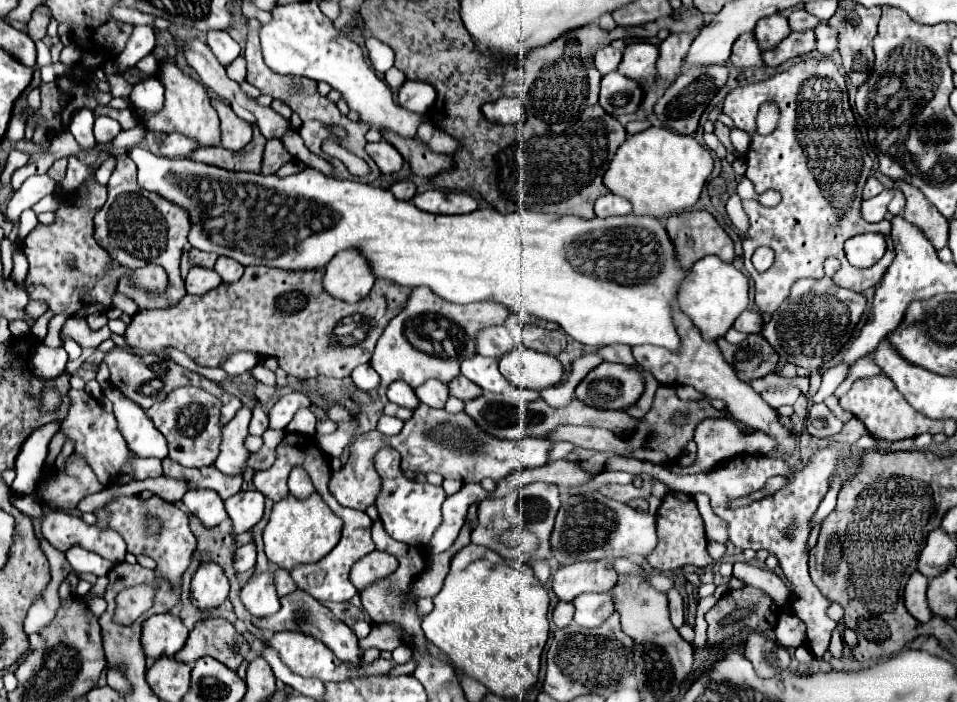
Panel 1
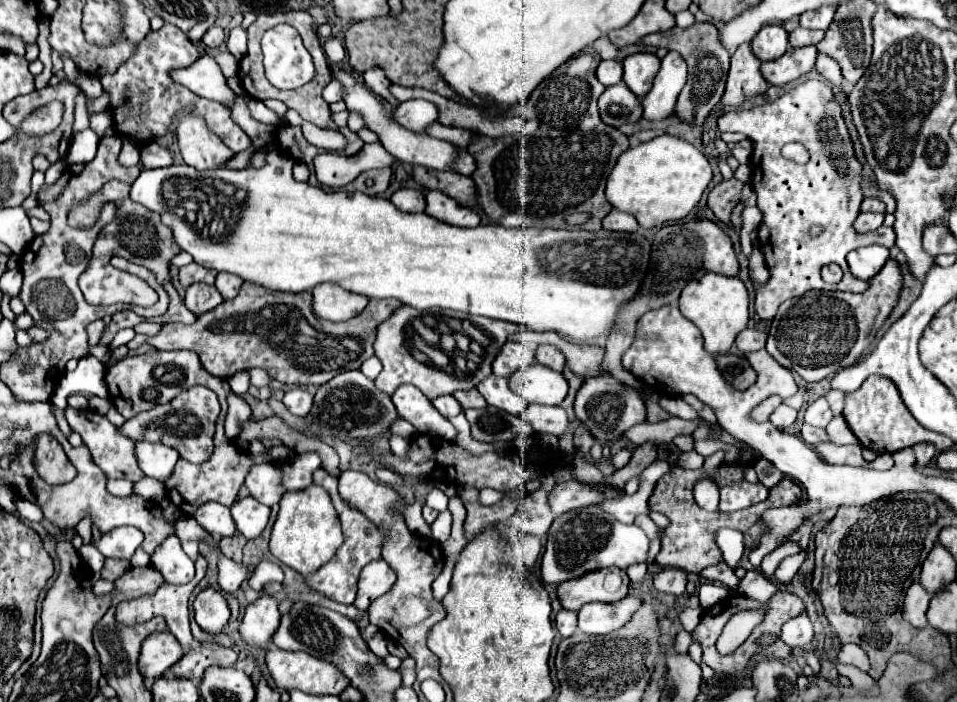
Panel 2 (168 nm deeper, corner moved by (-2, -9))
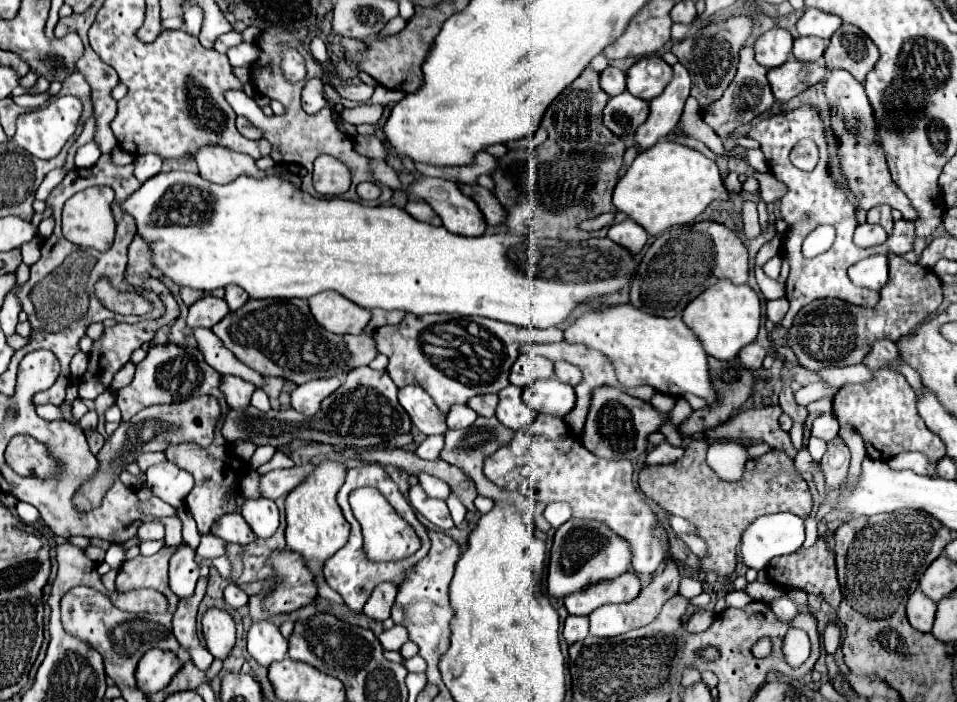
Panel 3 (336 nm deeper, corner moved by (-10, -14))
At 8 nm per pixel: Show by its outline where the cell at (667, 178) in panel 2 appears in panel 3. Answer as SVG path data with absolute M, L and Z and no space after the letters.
M667 140L657 142L655 146L641 152L613 190L615 208L625 212L653 236L665 232L671 226L693 222L713 200L725 198L727 190L717 164L697 150Z

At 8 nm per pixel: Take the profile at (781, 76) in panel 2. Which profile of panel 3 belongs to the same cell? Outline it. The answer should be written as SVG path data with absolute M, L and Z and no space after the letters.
M789 58L783 66L771 68L767 72L767 80L773 88L773 94L777 100L787 102L793 96L801 94L809 86L817 84L825 76L827 68L823 60L817 62L799 62L795 58Z

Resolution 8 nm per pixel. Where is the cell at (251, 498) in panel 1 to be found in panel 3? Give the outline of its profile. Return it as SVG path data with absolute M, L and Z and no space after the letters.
M267 498L245 500L241 514L257 538L271 538L279 526L279 510L275 502Z

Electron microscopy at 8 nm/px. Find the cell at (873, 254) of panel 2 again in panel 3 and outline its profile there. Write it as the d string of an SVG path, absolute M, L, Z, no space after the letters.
M873 254L869 258L863 258L855 262L849 268L849 278L853 284L869 288L869 290L881 290L887 282L887 256Z

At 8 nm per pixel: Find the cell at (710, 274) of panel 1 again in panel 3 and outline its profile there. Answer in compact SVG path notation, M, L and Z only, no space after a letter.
M717 280L711 288L701 292L689 306L683 310L683 322L695 332L703 342L705 352L717 360L731 360L739 350L751 344L757 338L761 324L761 306L759 296L747 284L735 286L729 280Z

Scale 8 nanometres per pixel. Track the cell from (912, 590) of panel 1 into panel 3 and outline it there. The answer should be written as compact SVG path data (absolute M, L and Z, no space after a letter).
M917 590L907 602L909 624L919 632L931 632L935 610L937 610L937 604L931 598L927 598L921 590Z

